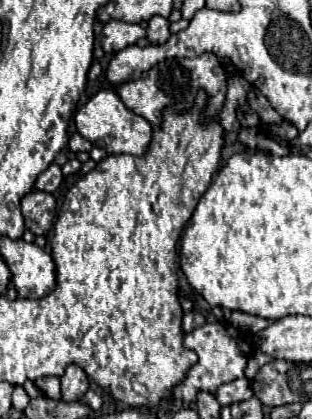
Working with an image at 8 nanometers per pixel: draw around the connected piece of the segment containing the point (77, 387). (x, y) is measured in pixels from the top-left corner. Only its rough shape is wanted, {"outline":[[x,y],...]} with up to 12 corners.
{"outline":[[78,365],[62,375],[62,399],[78,401],[88,389],[88,377]]}

